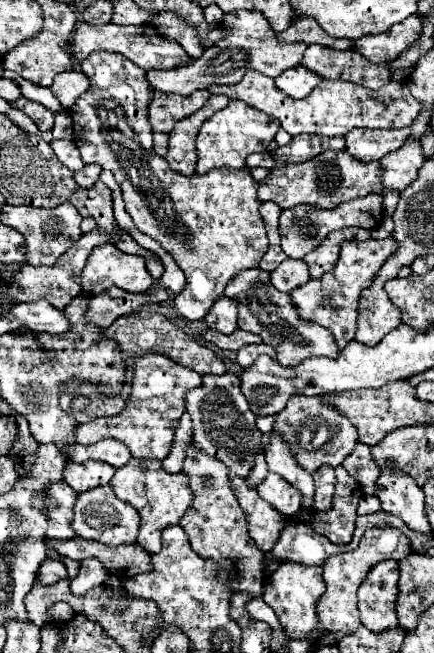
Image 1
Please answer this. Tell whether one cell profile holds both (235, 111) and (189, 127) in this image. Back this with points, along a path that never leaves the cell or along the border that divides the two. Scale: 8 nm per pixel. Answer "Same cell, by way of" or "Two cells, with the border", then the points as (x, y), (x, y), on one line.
Two cells, with the border (196, 175), (196, 140), (201, 127), (206, 120), (209, 120), (216, 112), (226, 108), (231, 101)

